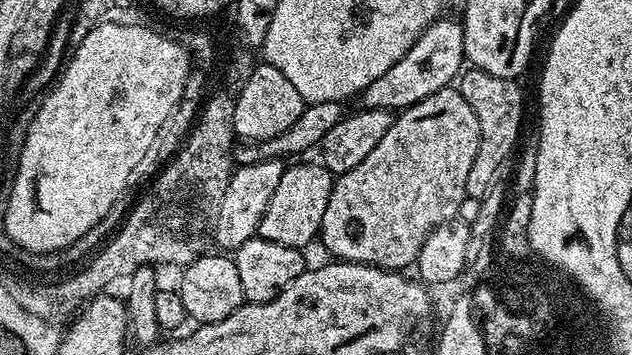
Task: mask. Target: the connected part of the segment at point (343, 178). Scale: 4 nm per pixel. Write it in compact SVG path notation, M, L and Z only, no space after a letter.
M455 87L438 90L430 98L403 109L393 119L390 130L382 134L382 142L354 170L335 177L318 233L319 243L324 243L325 250L332 255L329 257L389 270L404 270L407 264L409 267L420 253L425 238L439 224L460 212L460 203L466 198L466 178L470 166L474 166L474 154L478 154L479 137L478 118L474 118L470 102Z

